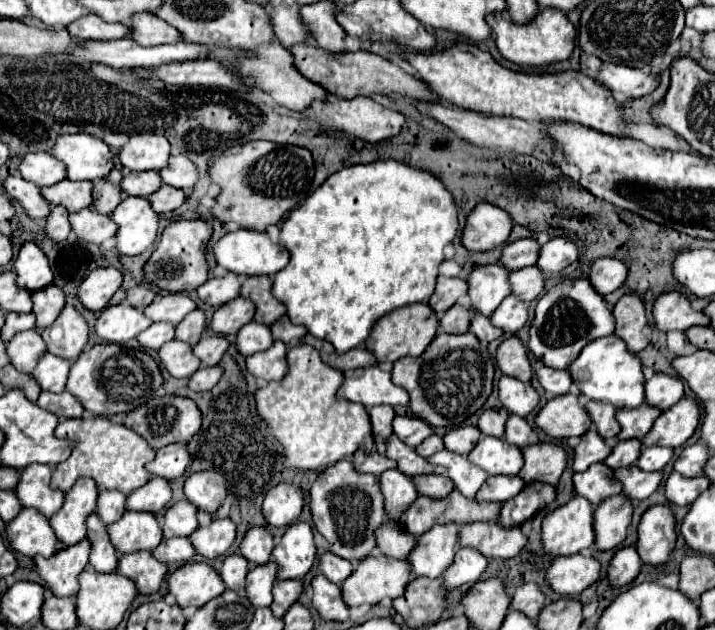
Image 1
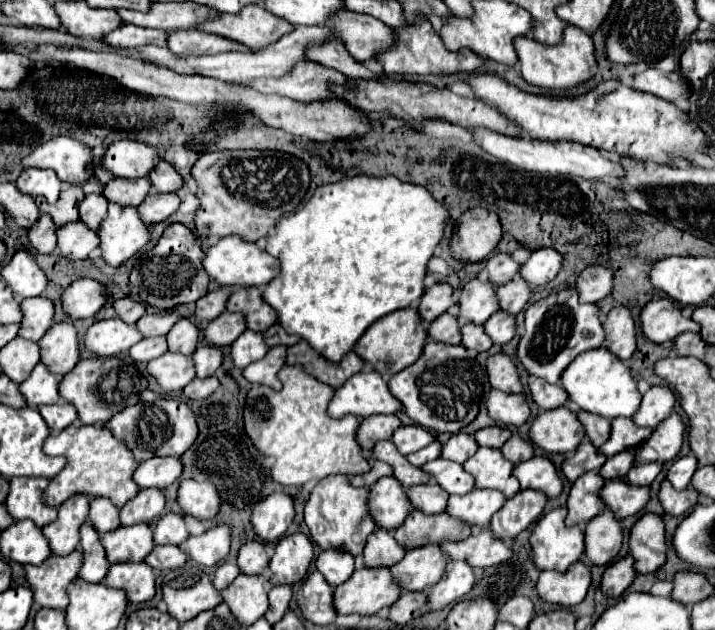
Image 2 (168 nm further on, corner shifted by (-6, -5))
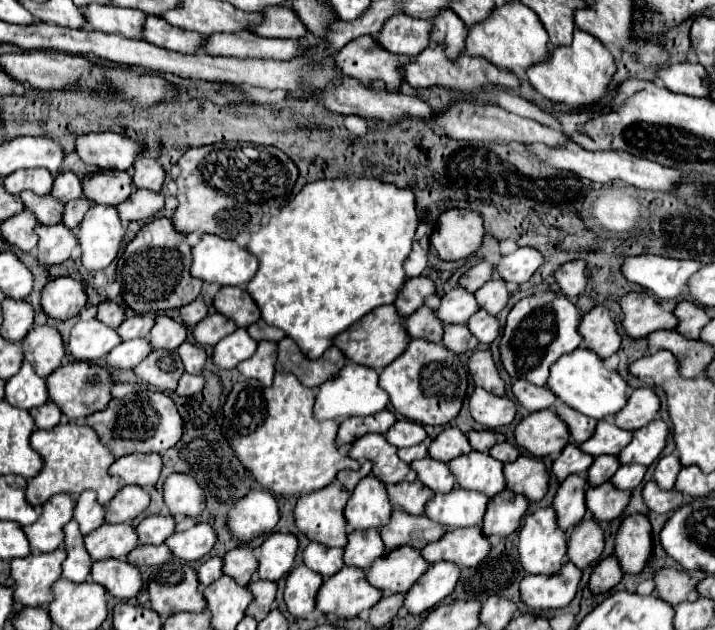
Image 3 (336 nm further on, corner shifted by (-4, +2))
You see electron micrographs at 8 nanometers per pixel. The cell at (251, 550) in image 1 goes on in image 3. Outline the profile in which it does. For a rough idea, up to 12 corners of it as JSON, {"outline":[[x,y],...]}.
{"outline":[[251,546],[225,554],[223,572],[247,586],[259,562]]}

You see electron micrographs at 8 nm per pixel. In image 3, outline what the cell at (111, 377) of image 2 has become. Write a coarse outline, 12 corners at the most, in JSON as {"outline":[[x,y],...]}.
{"outline":[[67,362],[47,378],[49,398],[71,420],[107,408],[107,368]]}

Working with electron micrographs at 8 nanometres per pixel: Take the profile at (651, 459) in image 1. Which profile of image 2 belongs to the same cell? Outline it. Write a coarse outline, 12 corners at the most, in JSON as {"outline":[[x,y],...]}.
{"outline":[[645,463],[629,469],[627,481],[651,485],[661,463]]}

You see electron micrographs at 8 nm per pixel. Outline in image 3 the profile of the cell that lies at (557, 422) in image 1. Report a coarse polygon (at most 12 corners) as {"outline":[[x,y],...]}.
{"outline":[[553,410],[515,428],[517,444],[537,458],[567,446],[567,424]]}

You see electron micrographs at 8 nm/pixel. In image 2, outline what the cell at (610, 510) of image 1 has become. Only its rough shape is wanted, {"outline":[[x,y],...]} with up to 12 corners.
{"outline":[[609,509],[585,525],[585,557],[611,563],[623,543]]}

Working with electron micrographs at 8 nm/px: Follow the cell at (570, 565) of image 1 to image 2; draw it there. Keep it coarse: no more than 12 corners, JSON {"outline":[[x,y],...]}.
{"outline":[[577,561],[565,573],[541,571],[537,593],[573,607],[585,599],[591,571]]}

